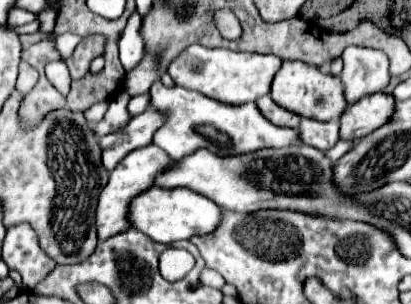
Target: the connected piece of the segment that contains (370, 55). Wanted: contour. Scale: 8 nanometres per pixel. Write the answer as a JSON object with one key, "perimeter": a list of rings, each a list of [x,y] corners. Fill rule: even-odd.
{"perimeter":[[[349,46],[343,52],[343,62],[345,68],[341,72],[341,82],[349,104],[367,94],[381,92],[391,80],[389,58],[381,50]]]}

